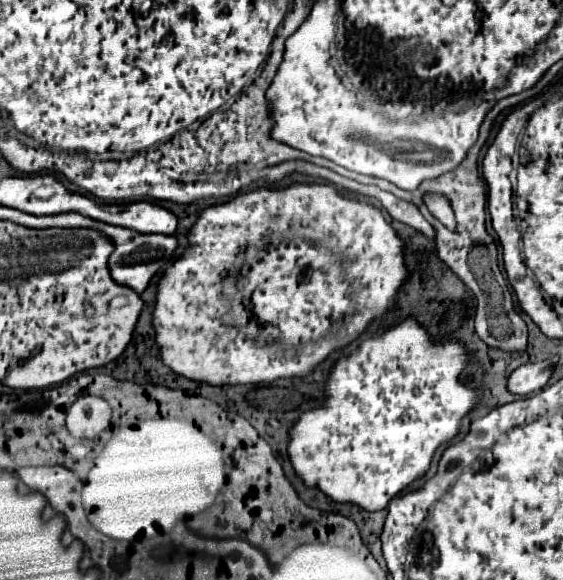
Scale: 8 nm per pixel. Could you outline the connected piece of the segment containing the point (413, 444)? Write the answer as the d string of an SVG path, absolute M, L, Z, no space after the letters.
M413 318L403 320L401 324L397 324L395 328L391 328L389 332L385 332L379 338L367 338L357 352L353 352L349 356L341 356L337 360L335 370L327 378L327 386L325 386L327 400L325 400L325 404L319 410L303 412L301 418L299 418L299 422L293 426L293 430L291 430L291 442L289 442L289 456L291 456L295 472L303 478L303 482L307 486L319 486L321 492L325 492L335 502L353 502L353 504L365 508L367 512L377 512L377 510L387 508L387 504L395 498L397 492L401 492L415 478L419 478L421 474L427 472L431 456L437 450L437 446L443 444L443 442L447 442L447 440L451 440L457 434L461 418L475 406L475 402L479 398L479 392L471 390L471 388L467 388L463 384L459 384L459 380L457 380L457 376L461 374L461 370L465 368L465 364L467 364L467 356L465 356L465 350L459 344L453 344L453 342L445 344L445 346L431 344L429 338L427 338L427 332L419 324L415 324Z

